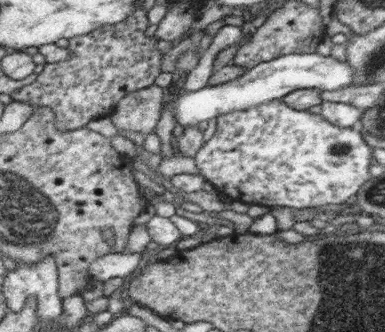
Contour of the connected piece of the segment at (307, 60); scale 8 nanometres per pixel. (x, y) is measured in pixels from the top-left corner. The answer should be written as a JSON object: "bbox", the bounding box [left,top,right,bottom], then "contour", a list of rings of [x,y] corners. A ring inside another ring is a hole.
{"bbox":[173,53,353,128],"contour":[[[291,53],[279,56],[273,60],[259,63],[246,70],[239,78],[229,82],[207,86],[195,92],[177,94],[173,98],[173,115],[175,122],[183,128],[189,125],[198,125],[205,120],[214,120],[222,114],[234,110],[247,110],[275,99],[282,99],[295,90],[319,88],[320,90],[337,90],[348,87],[353,82],[353,67],[347,61],[339,61],[334,56],[323,56],[318,53],[297,54]]]}

